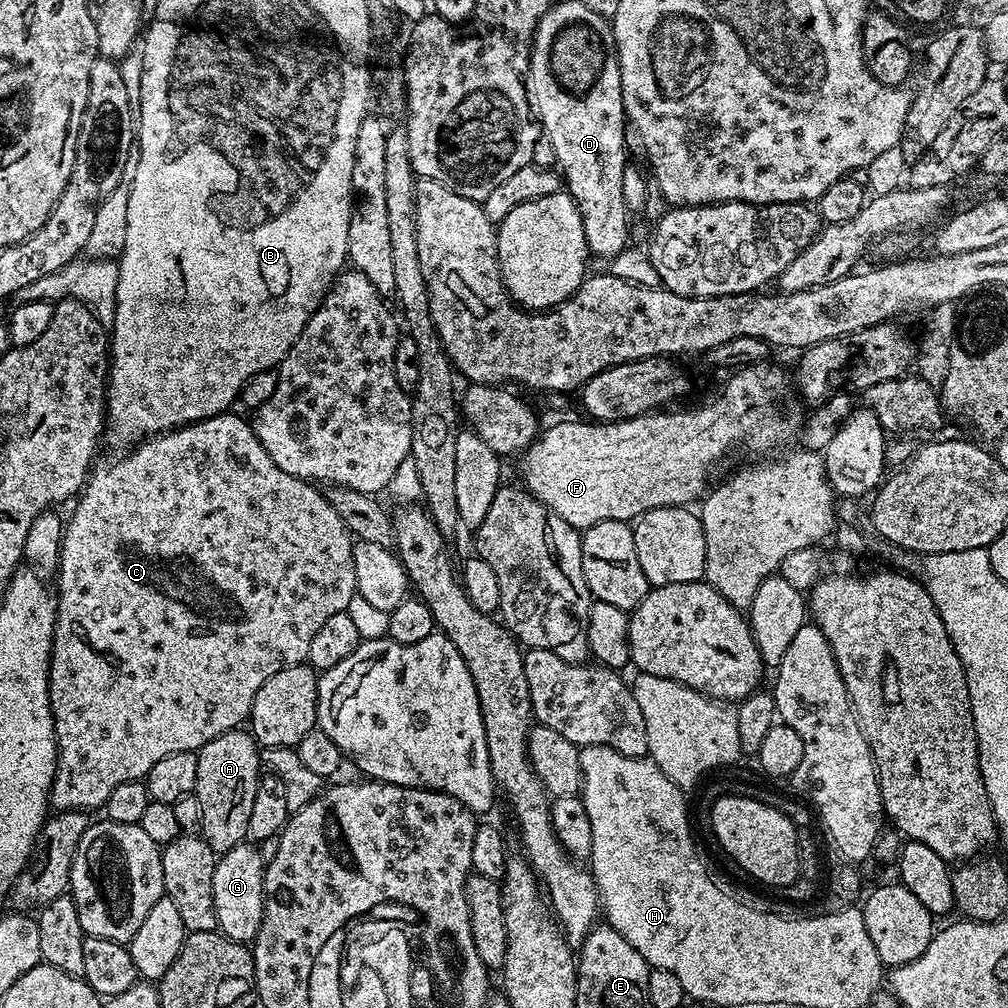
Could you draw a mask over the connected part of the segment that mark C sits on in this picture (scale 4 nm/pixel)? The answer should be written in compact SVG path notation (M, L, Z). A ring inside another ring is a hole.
M231 411L222 412L219 416L211 416L201 420L199 424L185 424L182 428L173 428L171 432L162 432L147 437L139 441L131 450L125 451L128 452L125 456L120 456L117 460L110 461L109 464L97 463L91 469L90 475L75 501L77 504L76 509L72 512L72 517L67 517L64 541L60 543L60 566L58 575L55 577L55 580L57 579L57 589L55 588L56 625L52 635L52 657L48 667L48 694L54 720L54 734L56 735L56 773L50 793L50 804L53 809L62 812L93 810L92 808L103 809L110 794L117 786L122 786L122 782L143 781L147 777L150 766L154 766L154 762L159 762L160 759L166 758L170 754L197 753L202 746L206 746L206 742L218 738L218 734L239 729L243 725L240 723L243 720L245 723L251 717L254 694L258 694L258 690L262 690L262 682L266 682L266 678L274 678L274 674L278 674L278 670L282 670L286 666L305 663L308 659L310 641L313 640L314 634L318 634L318 629L326 623L326 618L334 618L334 614L347 612L350 598L354 598L358 594L356 579L354 578L354 558L352 557L354 537L342 522L342 518L338 518L336 507L325 498L323 491L315 483L294 478L290 474L286 474L286 470L278 470L278 466L274 466L274 458L270 458L270 454L266 454L266 446L262 446L262 442L258 442L251 423L247 419L243 420L240 416L232 415Z

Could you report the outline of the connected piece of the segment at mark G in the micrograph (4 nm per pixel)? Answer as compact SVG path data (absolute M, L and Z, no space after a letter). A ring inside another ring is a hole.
M245 842L234 846L217 859L214 870L214 914L217 929L232 940L251 942L255 940L258 930L262 926L264 917L264 870L266 861L260 857L259 847Z

